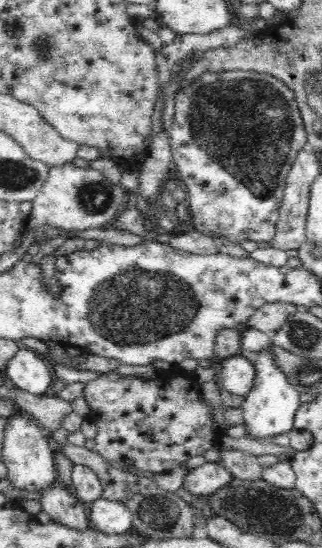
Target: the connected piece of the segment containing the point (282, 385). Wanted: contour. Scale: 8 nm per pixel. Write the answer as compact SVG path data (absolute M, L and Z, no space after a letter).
M251 327L243 329L243 343L241 343L239 355L243 359L247 359L249 363L253 363L253 367L255 367L255 385L243 403L247 433L255 439L269 441L273 435L293 431L295 429L295 415L303 407L303 403L299 401L301 393L295 389L295 385L287 379L287 375L277 365L271 335L251 329Z

